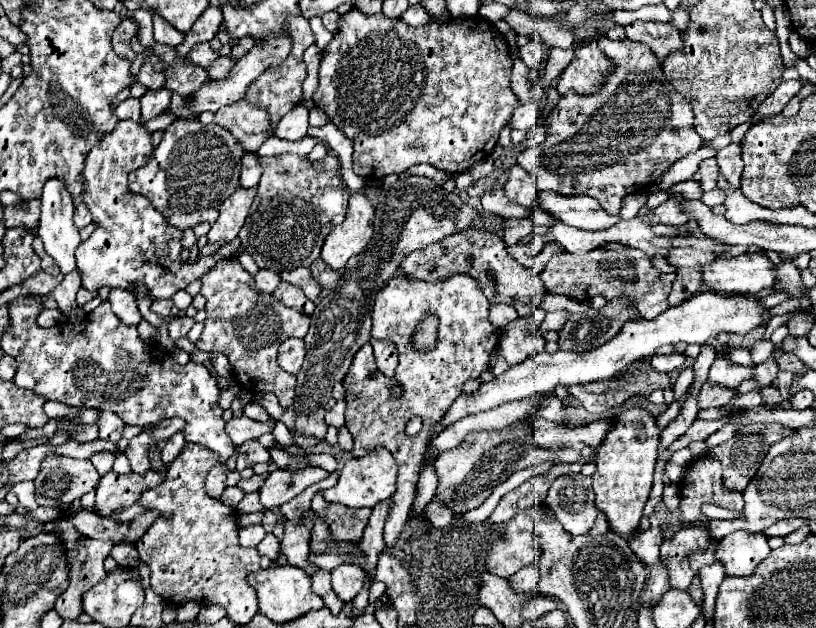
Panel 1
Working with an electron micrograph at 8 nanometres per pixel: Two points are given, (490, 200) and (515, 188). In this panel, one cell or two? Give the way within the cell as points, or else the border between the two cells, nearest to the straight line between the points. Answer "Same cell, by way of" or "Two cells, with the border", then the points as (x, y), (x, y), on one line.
Two cells, with the border (503, 189), (505, 195), (510, 200), (512, 200), (512, 202), (520, 204), (521, 207), (525, 206), (527, 209), (531, 209), (531, 211), (534, 212)

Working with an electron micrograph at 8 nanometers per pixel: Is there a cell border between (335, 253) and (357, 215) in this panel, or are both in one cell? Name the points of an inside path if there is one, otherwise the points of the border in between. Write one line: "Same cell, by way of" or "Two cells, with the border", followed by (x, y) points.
Same cell, by way of (351, 234)

